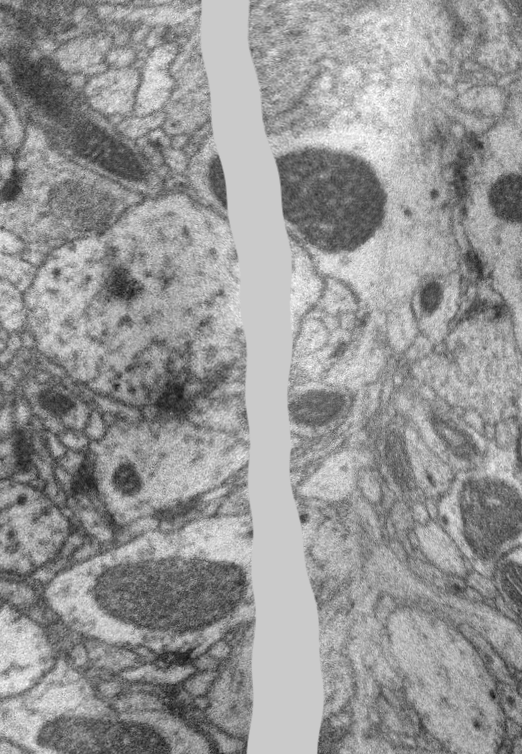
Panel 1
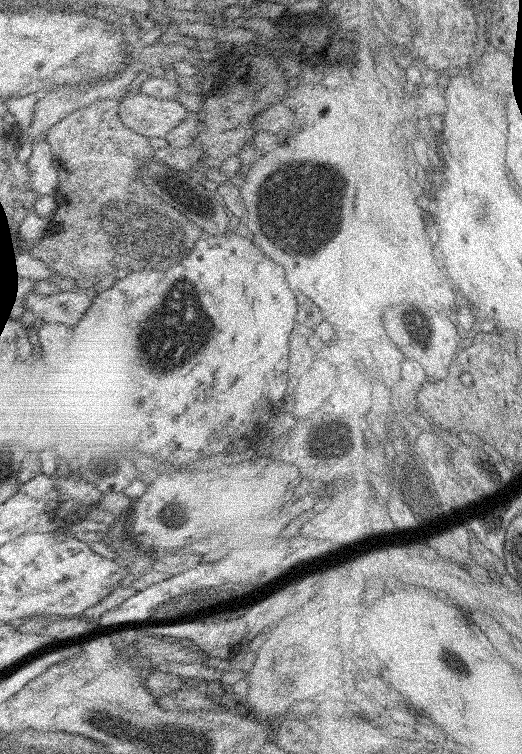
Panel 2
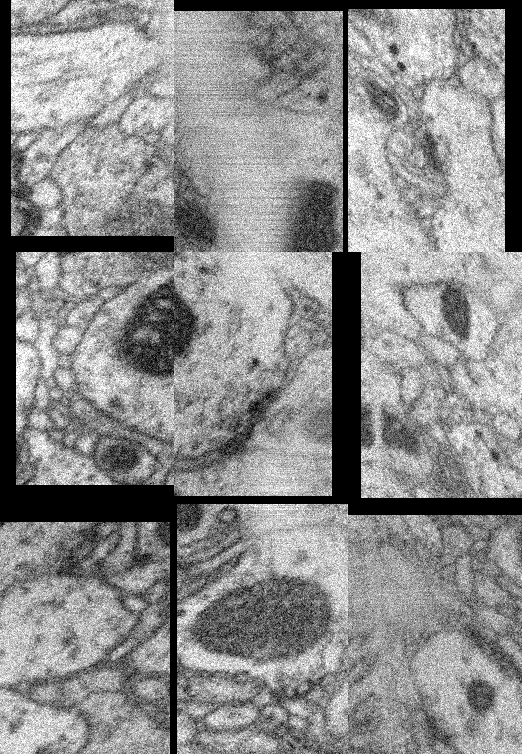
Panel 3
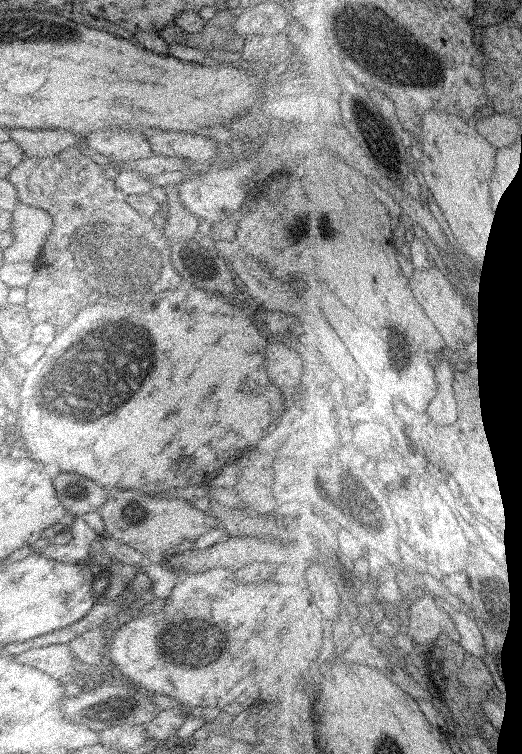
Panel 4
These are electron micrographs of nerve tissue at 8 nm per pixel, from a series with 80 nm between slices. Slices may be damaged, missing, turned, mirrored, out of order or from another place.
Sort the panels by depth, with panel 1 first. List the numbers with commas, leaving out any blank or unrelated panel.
1, 2, 3, 4

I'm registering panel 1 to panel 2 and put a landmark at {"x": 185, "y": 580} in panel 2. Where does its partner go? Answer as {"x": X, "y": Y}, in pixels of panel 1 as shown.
{"x": 143, "y": 550}

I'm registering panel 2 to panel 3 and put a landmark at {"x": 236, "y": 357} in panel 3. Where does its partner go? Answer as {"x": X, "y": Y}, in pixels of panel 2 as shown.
{"x": 254, "y": 363}

